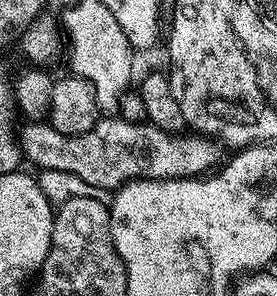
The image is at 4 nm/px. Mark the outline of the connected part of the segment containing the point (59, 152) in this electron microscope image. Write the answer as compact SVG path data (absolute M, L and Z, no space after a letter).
M104 115L96 122L90 131L86 131L77 137L62 135L62 131L54 131L51 123L45 123L40 119L32 119L28 125L19 126L18 140L20 152L25 162L33 161L37 170L49 169L50 171L66 171L76 175L83 182L93 185L94 188L102 188L107 191L115 191L127 181L161 181L171 177L199 177L207 175L217 168L225 160L226 153L221 142L195 131L173 131L163 129L157 125L147 123L126 123L118 115Z

